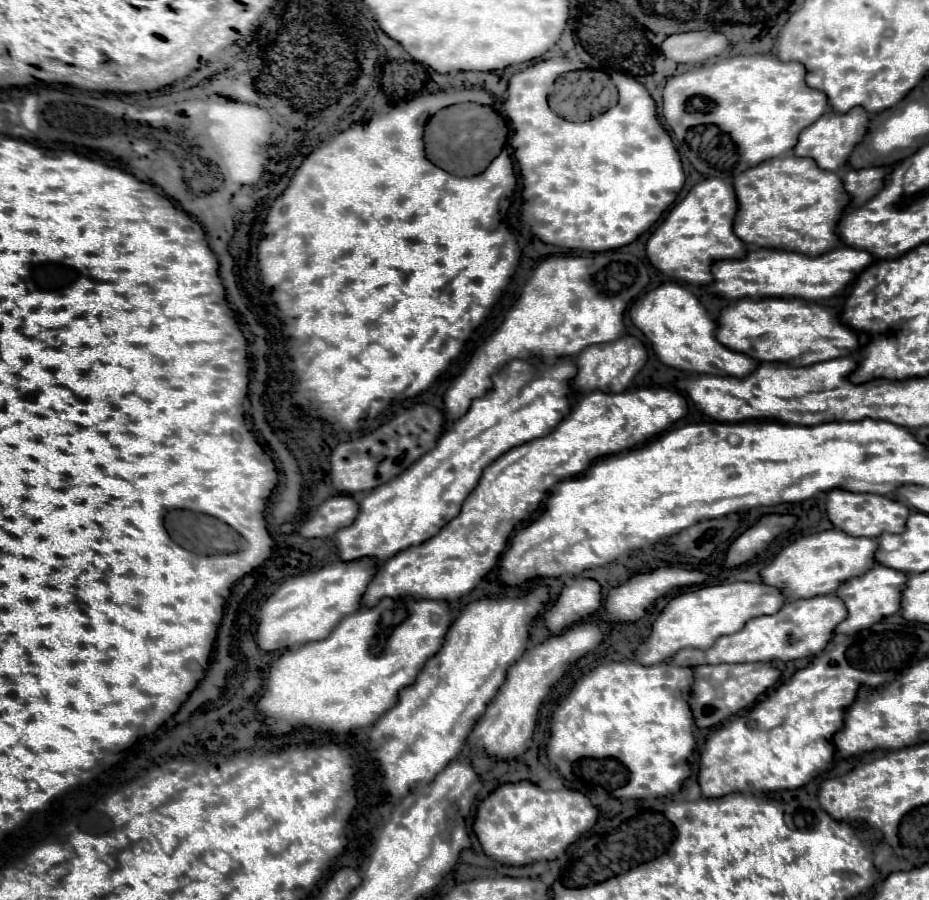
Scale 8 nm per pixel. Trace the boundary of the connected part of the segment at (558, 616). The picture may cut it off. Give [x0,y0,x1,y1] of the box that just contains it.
[545,579,601,633]

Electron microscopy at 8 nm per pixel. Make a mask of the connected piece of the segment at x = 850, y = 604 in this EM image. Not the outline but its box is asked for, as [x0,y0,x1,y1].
[835,565,907,635]

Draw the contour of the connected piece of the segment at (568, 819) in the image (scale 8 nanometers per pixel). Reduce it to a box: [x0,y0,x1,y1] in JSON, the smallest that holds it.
[473,781,599,865]

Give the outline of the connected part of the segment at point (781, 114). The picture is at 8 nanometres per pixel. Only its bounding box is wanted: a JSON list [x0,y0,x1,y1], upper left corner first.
[663,55,827,179]

